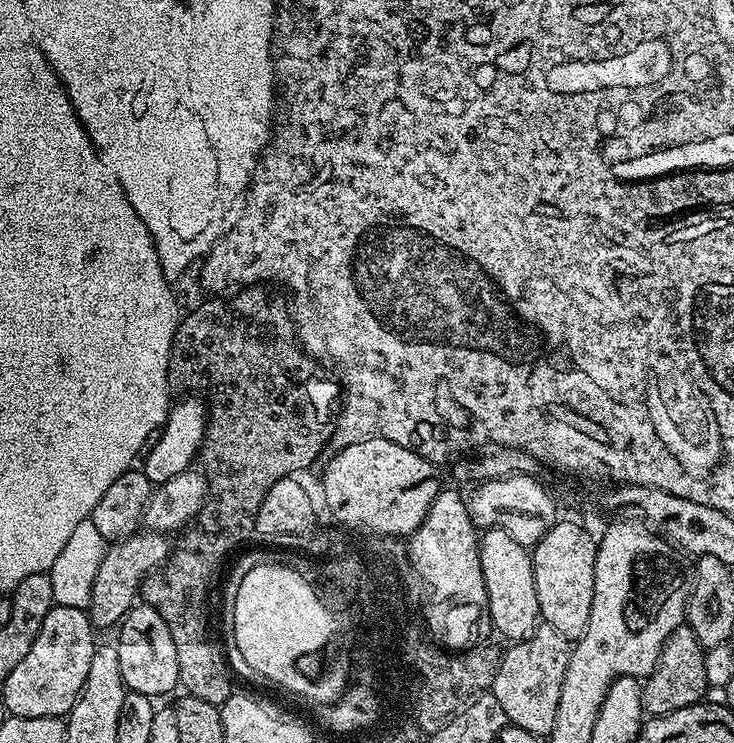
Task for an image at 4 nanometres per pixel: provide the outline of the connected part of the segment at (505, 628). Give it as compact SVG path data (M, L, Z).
M501 528L487 529L479 537L480 566L488 595L488 613L493 629L508 639L508 642L525 640L541 623L538 594L534 590L532 553L519 540L515 540Z

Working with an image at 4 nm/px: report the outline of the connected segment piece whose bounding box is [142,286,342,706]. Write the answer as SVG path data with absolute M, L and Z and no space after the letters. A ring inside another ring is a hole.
M264 286L241 288L231 294L225 295L223 298L208 298L205 304L198 305L189 316L187 313L181 319L180 327L176 329L176 337L172 343L170 358L168 359L169 381L177 389L179 389L178 387L185 388L188 391L185 393L195 394L206 401L204 441L200 444L198 460L199 463L204 463L202 475L208 482L209 497L205 500L202 510L196 516L196 519L187 528L183 529L182 535L179 537L181 540L177 544L175 541L168 559L155 572L152 572L144 579L142 600L143 603L149 604L154 610L158 610L158 614L162 614L166 626L170 626L170 638L174 638L174 650L178 650L179 687L181 689L184 688L183 691L187 695L194 698L202 698L202 702L210 702L217 706L225 704L232 697L234 685L232 685L231 678L228 677L228 668L224 665L224 660L220 657L220 652L216 649L215 642L208 637L208 591L211 590L212 583L215 582L216 575L219 574L220 567L224 564L224 559L239 544L246 543L250 538L253 539L256 531L256 519L258 518L258 506L262 506L262 498L266 498L266 494L270 491L270 486L274 486L274 482L278 482L282 478L292 476L293 474L300 474L296 472L310 467L319 458L320 451L327 444L330 444L334 436L334 413L337 411L338 401L342 396L342 389L339 383L331 375L328 377L320 369L323 367L304 351L296 334L296 321L293 313L290 311L289 301L287 299L284 301L280 296L268 296L266 289L267 287Z

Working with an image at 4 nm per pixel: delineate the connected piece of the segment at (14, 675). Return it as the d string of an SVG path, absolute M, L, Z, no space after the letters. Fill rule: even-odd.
M60 604L53 606L50 614L46 614L46 622L42 622L42 630L38 630L38 638L34 638L34 646L30 646L30 654L26 654L26 658L22 658L2 682L7 715L67 717L84 689L86 674L90 674L90 658L94 658L98 647L95 634L85 609Z

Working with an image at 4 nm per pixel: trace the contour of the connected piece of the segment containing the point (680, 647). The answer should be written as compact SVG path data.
M686 622L679 624L670 634L670 638L666 638L666 642L662 646L662 654L656 663L656 669L646 677L642 684L640 701L643 702L644 711L649 717L670 714L680 707L690 706L692 703L705 699L704 691L708 688L708 664L704 661L704 656L706 656L706 650L698 642L692 627Z

